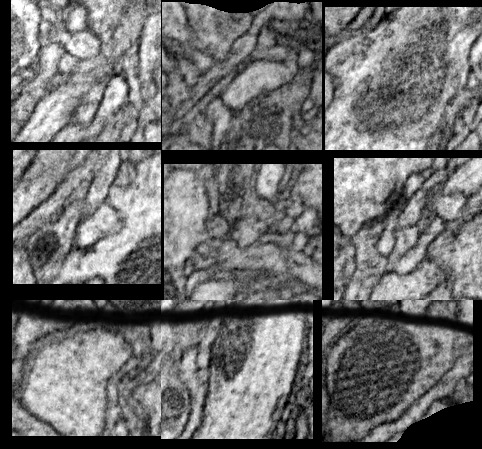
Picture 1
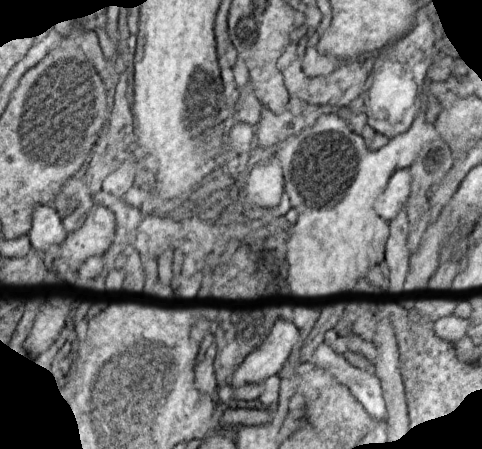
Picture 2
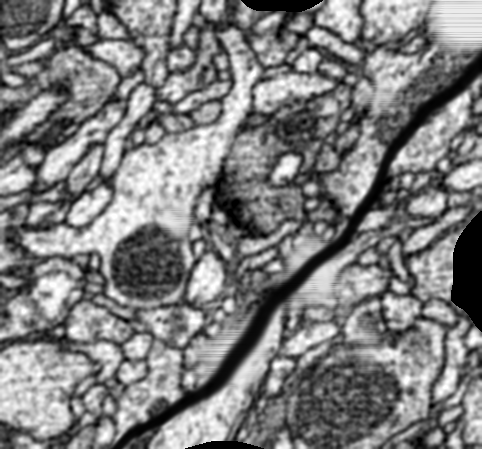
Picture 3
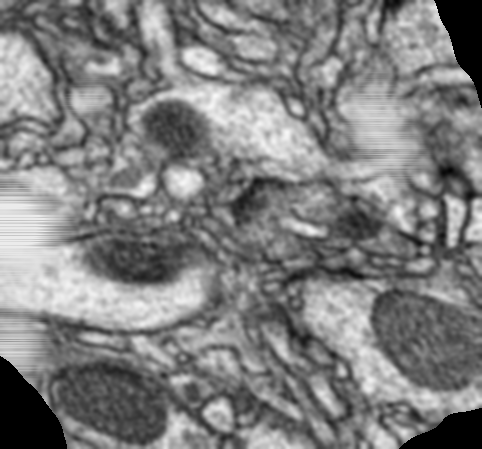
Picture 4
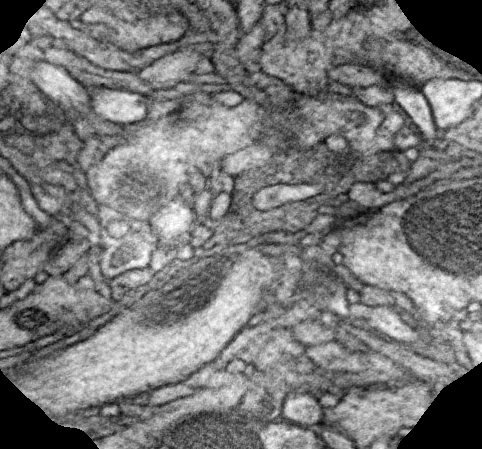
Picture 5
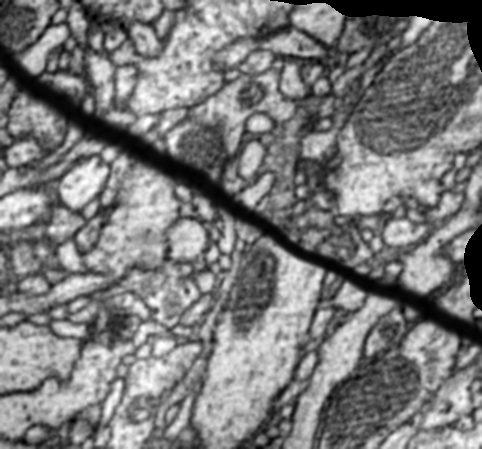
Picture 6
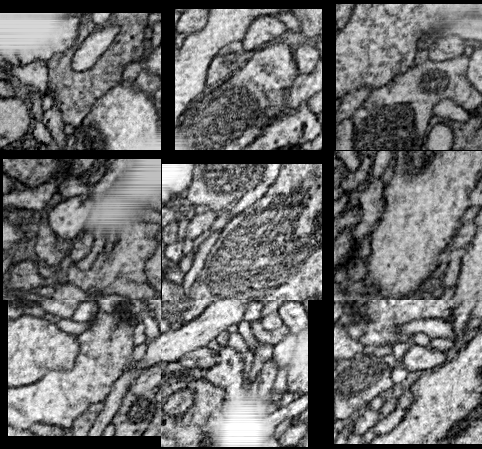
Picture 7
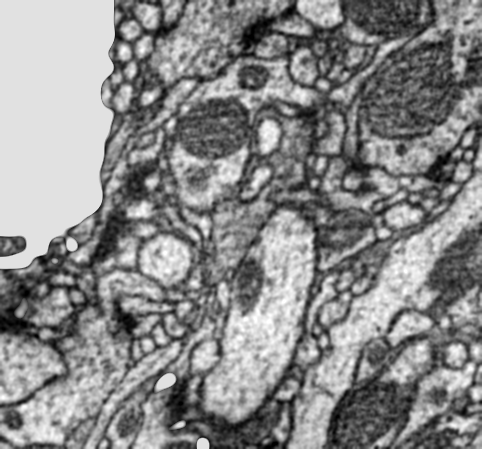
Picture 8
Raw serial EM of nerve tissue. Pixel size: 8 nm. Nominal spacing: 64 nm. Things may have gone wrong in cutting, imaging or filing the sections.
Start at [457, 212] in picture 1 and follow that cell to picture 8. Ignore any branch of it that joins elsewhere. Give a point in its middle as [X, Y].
[403, 216]

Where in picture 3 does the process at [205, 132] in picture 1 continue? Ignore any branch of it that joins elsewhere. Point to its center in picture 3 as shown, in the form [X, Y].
[208, 113]

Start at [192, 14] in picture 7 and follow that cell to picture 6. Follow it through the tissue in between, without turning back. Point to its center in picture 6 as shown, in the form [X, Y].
[352, 296]

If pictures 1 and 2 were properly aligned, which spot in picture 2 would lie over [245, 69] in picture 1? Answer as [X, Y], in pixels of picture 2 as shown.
[281, 363]

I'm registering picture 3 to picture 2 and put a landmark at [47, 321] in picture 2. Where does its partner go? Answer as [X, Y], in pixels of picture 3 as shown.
[459, 186]

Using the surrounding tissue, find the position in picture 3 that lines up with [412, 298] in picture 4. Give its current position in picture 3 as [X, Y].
[390, 108]

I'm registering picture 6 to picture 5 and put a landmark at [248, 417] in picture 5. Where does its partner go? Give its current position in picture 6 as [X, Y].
[379, 351]

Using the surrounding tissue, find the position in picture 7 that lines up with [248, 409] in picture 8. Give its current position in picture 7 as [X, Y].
[417, 262]

